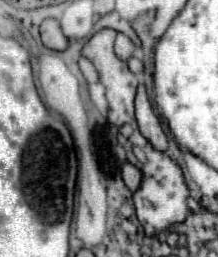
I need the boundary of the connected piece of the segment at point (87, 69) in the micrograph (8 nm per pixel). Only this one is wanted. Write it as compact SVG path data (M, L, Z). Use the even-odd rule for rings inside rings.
M80 57L80 71L82 71L82 75L86 77L88 83L96 83L96 81L98 81L98 71L96 71L94 65L90 63L90 59Z

